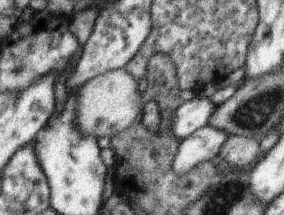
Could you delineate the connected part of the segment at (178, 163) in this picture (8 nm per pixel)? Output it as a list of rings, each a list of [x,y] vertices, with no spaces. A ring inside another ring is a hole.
[[[207,124],[183,138],[178,147],[177,157],[174,158],[175,173],[184,174],[196,165],[210,161],[219,154],[222,143],[229,136],[224,129]]]

